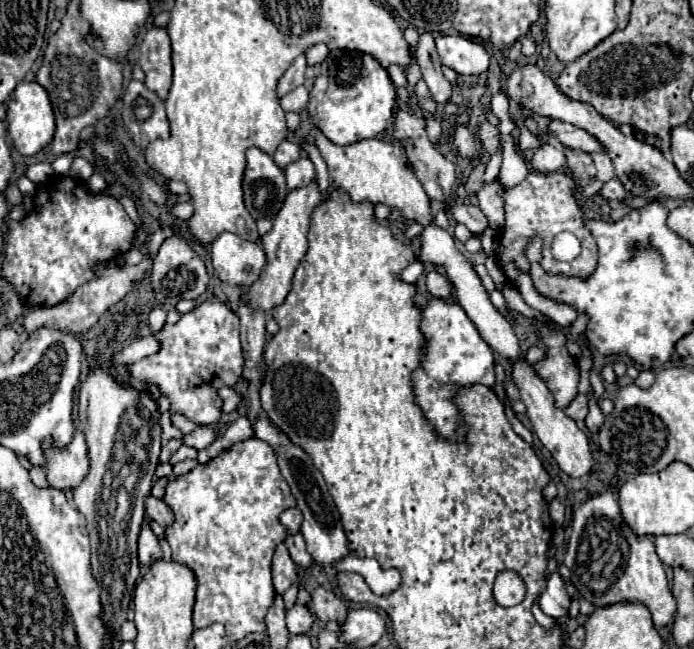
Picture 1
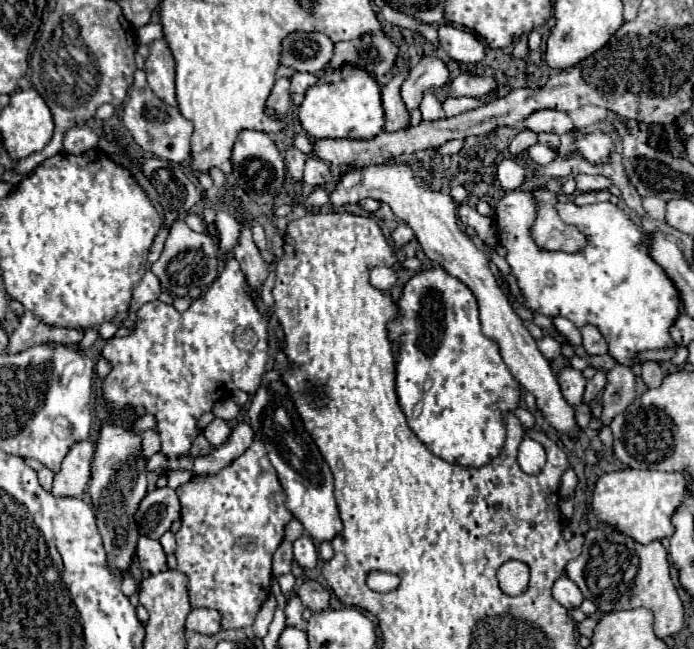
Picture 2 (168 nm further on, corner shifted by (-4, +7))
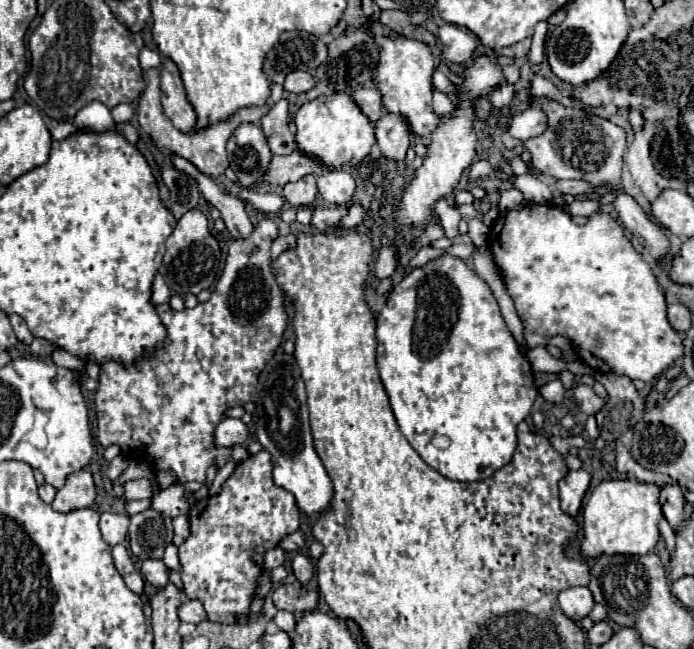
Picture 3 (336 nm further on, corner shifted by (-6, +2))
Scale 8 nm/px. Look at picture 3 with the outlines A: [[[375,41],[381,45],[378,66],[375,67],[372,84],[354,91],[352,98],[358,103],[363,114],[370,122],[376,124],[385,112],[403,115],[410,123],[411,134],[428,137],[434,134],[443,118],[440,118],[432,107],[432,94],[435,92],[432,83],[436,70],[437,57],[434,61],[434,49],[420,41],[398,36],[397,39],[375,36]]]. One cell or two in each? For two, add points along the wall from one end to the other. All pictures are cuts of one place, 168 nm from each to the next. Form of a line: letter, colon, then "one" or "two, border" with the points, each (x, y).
A: two, border (371, 84), (381, 94), (382, 105), (385, 111)

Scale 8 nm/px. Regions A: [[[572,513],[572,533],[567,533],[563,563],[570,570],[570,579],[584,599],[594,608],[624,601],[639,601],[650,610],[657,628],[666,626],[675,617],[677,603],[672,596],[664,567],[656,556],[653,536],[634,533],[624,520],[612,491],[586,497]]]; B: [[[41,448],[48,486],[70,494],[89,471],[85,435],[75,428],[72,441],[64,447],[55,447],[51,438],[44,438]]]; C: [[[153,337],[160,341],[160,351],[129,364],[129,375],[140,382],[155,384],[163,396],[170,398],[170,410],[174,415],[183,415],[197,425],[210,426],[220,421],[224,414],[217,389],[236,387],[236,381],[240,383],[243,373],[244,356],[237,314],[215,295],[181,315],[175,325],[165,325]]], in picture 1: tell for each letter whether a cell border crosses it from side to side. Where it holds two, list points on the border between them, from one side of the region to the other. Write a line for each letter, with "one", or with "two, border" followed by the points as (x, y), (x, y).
A: one
B: one
C: one

